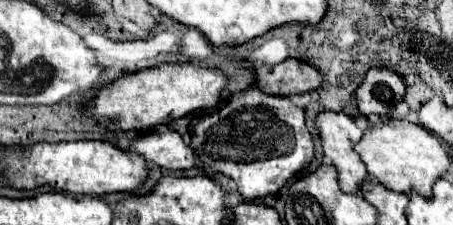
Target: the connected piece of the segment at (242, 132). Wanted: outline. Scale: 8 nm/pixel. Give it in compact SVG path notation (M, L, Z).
M255 87L235 93L225 107L193 121L191 145L199 149L201 163L231 177L247 201L277 193L315 155L313 135L305 125L305 109L289 97L267 95Z

